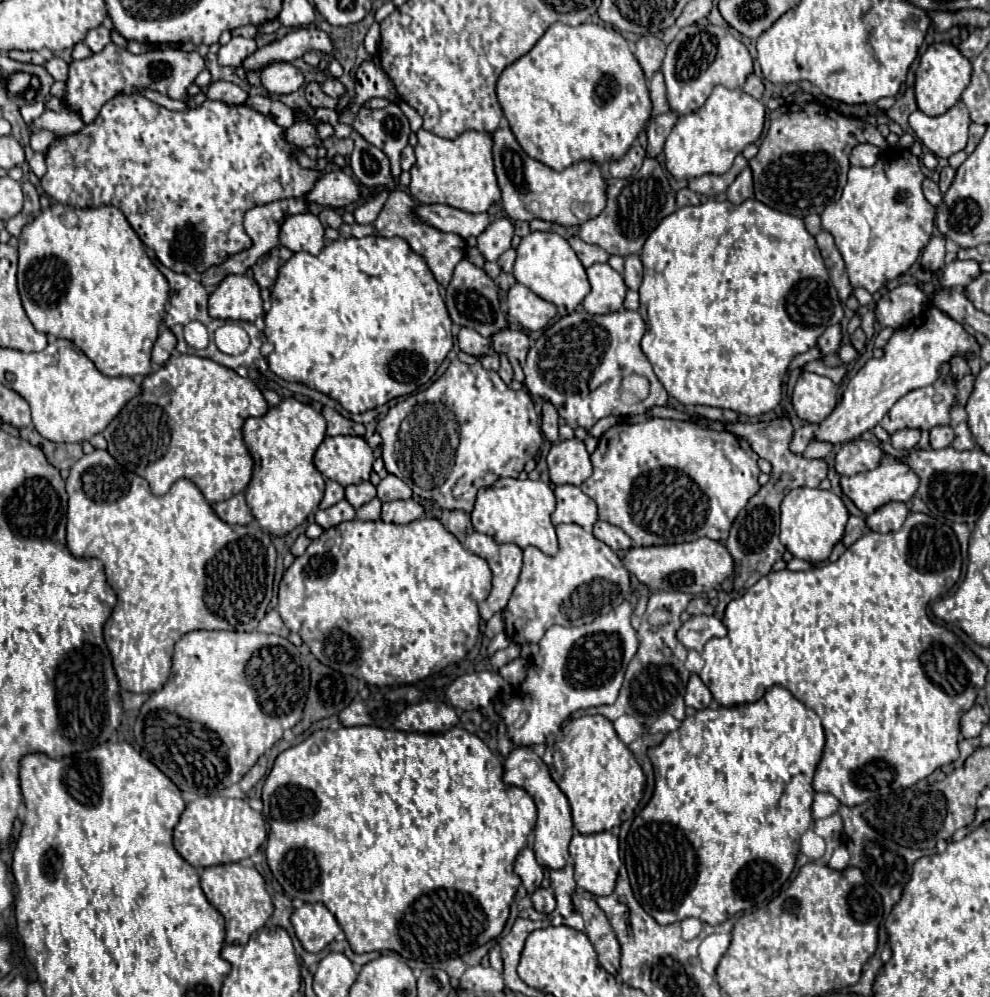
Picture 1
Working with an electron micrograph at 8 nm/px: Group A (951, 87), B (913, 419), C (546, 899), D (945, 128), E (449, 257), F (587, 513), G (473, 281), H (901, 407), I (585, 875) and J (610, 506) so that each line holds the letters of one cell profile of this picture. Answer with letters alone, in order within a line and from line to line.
A
B H
C
D
E
F
G
I
J

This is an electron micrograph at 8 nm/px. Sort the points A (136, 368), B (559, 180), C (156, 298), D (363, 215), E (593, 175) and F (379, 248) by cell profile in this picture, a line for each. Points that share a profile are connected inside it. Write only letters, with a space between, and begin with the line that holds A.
A C
B E
D
F

